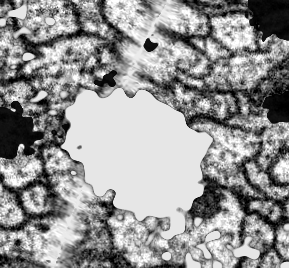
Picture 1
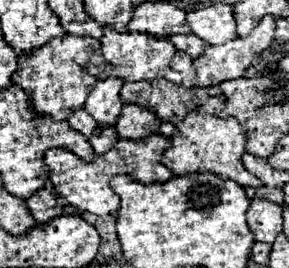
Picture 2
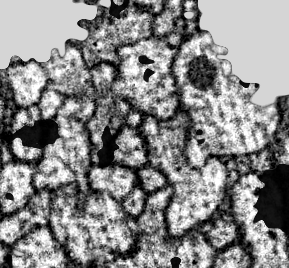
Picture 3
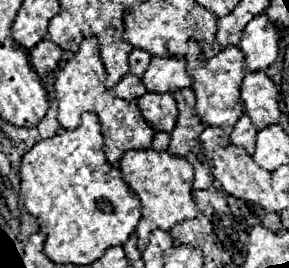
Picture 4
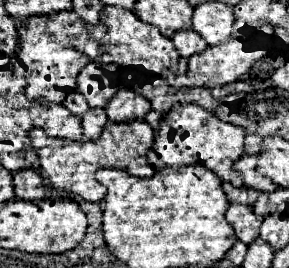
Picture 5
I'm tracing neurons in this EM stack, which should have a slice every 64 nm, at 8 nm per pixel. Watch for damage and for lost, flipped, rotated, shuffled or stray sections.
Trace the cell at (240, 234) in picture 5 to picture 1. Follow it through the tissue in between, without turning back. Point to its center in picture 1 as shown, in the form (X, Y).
(258, 235)

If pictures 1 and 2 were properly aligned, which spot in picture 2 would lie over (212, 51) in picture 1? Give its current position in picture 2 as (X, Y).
(199, 49)

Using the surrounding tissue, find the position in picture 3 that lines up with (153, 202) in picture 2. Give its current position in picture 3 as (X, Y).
(211, 120)

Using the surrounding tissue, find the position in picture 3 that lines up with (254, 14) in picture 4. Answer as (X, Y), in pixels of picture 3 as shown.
(7, 221)

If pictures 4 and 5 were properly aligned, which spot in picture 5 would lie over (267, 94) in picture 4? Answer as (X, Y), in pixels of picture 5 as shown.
(165, 7)

